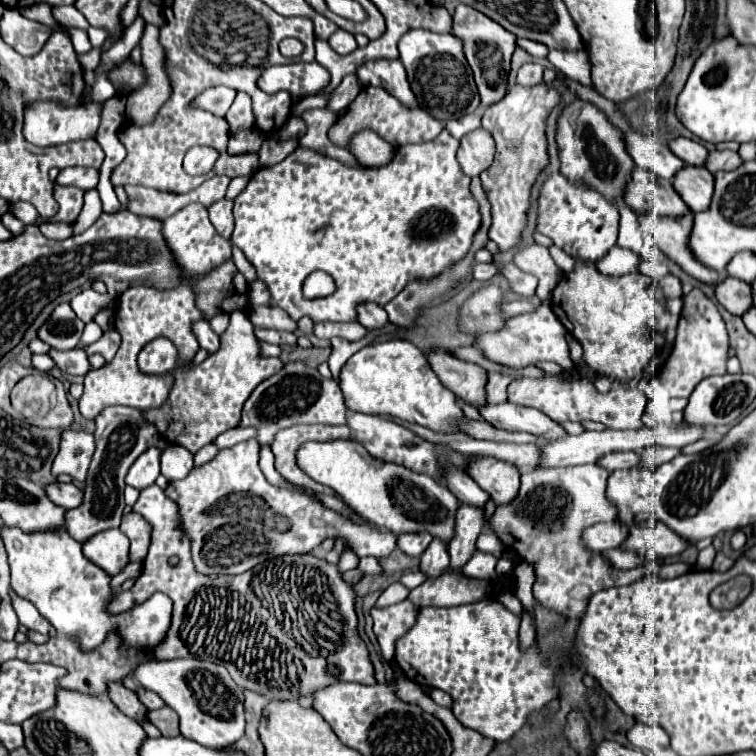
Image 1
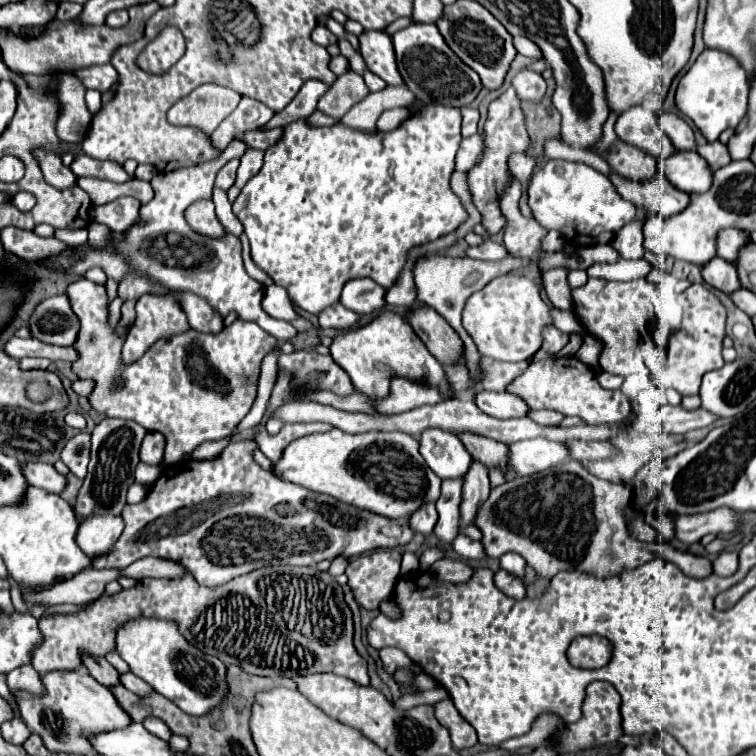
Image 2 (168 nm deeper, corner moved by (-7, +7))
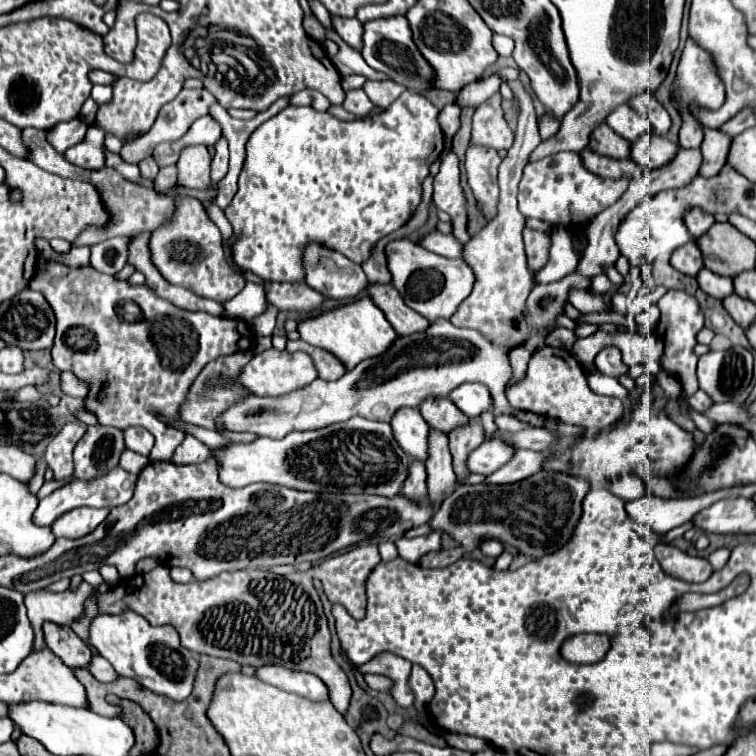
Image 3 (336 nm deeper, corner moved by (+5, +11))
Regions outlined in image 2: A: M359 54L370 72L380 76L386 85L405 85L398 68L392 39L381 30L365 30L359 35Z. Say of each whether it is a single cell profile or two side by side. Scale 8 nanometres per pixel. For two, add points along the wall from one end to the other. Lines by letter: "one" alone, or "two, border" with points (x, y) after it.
A: one

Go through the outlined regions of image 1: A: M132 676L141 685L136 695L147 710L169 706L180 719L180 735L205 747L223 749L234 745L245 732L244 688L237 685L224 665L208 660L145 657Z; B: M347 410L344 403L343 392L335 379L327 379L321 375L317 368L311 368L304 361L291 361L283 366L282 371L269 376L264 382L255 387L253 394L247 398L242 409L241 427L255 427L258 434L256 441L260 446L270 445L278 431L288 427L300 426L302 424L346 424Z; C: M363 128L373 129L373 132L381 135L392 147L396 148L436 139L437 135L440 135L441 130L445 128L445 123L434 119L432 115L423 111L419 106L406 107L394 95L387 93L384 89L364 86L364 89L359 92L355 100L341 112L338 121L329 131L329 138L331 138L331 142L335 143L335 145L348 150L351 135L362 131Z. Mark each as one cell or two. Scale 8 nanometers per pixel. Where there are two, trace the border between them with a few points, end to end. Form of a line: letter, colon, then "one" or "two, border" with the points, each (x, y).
A: two, border (141, 688), (152, 690), (165, 705)
B: one
C: one

